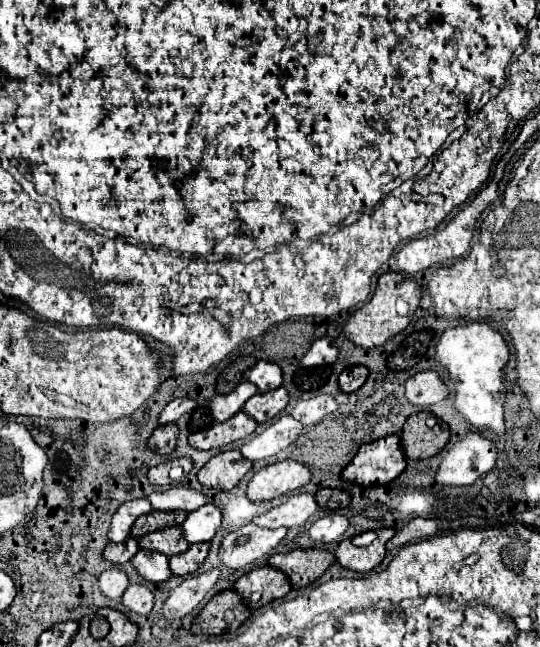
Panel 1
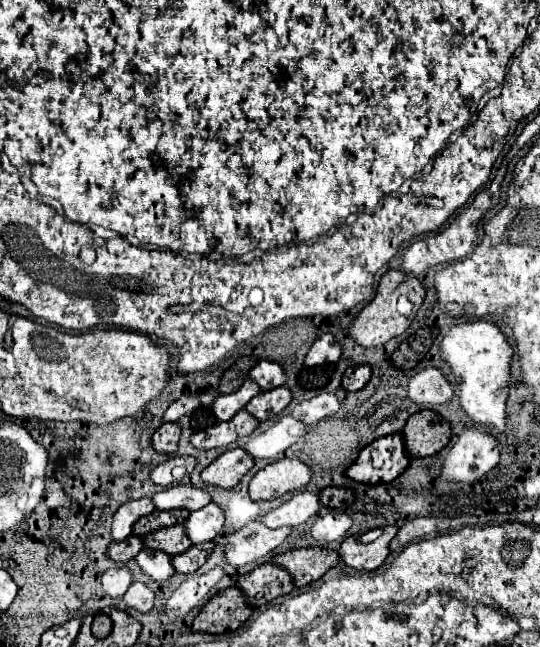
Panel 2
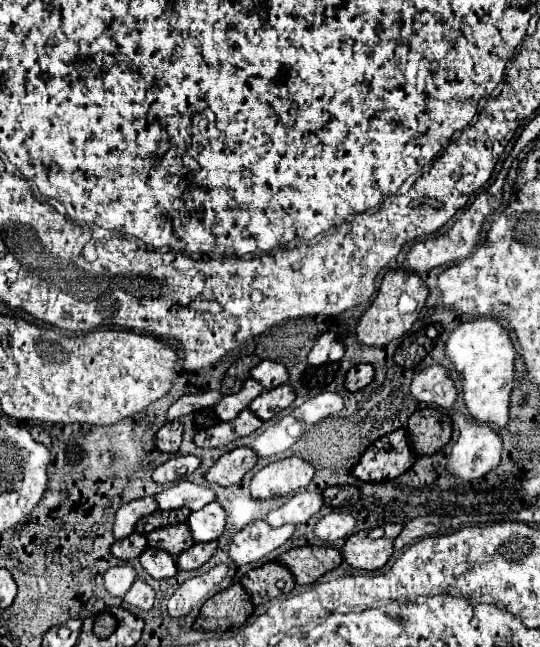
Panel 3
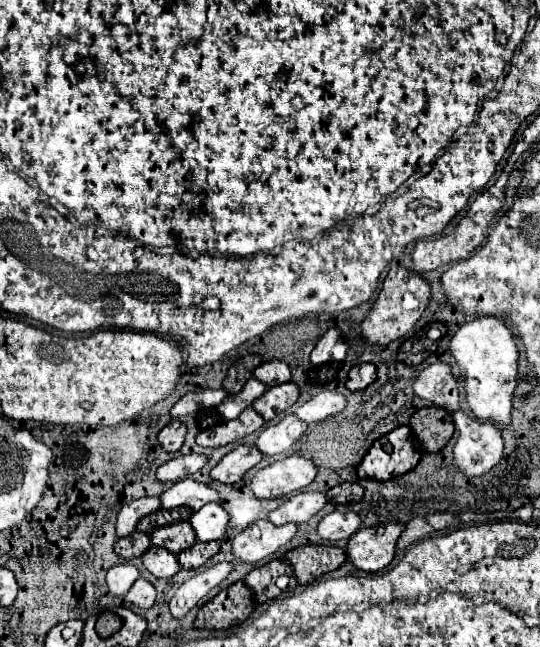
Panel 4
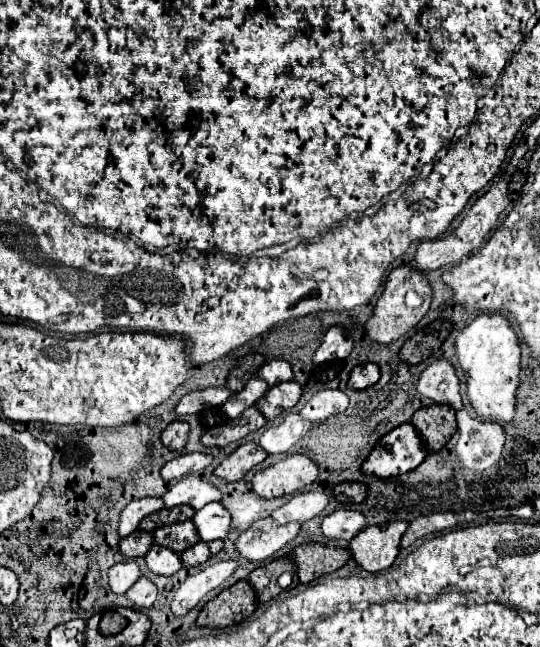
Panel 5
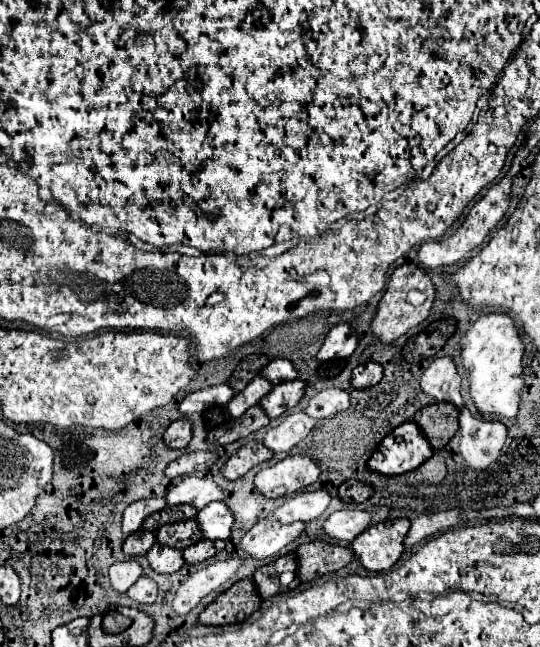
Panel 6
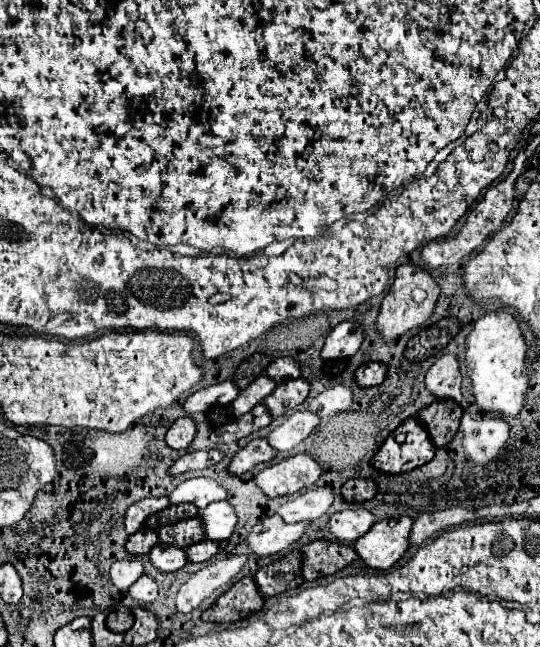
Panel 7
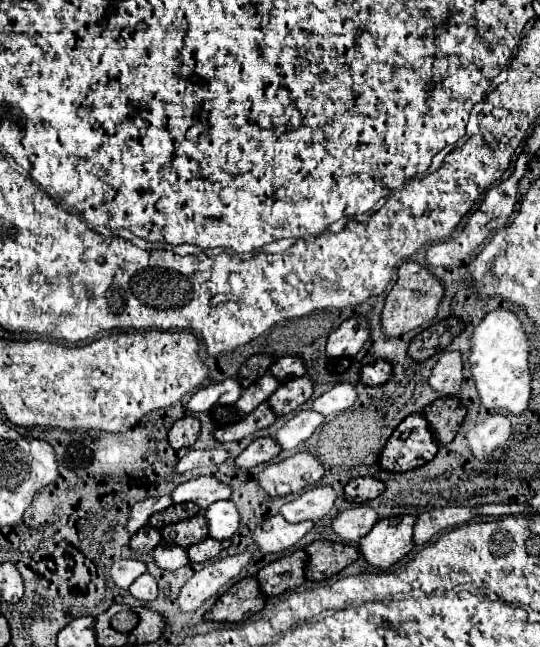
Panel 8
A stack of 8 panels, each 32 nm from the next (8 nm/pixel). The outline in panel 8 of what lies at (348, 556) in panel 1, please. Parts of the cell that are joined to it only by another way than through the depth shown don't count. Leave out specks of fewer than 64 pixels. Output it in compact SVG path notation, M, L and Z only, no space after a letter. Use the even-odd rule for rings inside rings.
M400 516L400 518L388 518L376 522L372 532L360 538L358 552L370 566L382 570L390 568L412 550L414 520L416 520L414 516Z

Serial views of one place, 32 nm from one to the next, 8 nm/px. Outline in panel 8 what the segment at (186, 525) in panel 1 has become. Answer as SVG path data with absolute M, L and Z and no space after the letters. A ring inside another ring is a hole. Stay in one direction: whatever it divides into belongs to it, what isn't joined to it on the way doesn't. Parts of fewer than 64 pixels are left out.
M220 500L204 510L208 520L208 536L214 540L228 540L236 532L240 524L240 516L236 506L230 500Z

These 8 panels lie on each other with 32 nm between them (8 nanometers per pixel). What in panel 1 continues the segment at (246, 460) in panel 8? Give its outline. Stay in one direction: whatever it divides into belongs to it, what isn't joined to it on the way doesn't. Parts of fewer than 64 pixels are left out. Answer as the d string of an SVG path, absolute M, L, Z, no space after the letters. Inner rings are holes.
M230 450L212 456L198 470L196 476L204 488L216 488L226 492L228 488L234 488L250 468L252 468L250 460L246 460L238 450Z

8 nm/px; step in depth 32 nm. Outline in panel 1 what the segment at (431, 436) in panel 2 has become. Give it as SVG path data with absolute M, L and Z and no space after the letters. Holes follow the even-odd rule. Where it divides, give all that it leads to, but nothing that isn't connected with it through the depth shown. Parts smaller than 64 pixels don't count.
M420 412L406 420L400 434L400 448L410 460L424 460L436 456L448 442L448 426L432 414Z

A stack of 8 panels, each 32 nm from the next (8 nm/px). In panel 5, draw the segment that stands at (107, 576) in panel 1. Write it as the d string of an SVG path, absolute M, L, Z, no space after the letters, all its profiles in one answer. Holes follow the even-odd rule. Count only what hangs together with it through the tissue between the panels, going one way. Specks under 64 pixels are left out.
M128 560L128 562L120 562L120 564L114 564L110 570L108 570L108 584L110 584L110 590L114 594L126 594L128 588L140 578L140 570L138 570L138 564L134 560Z

